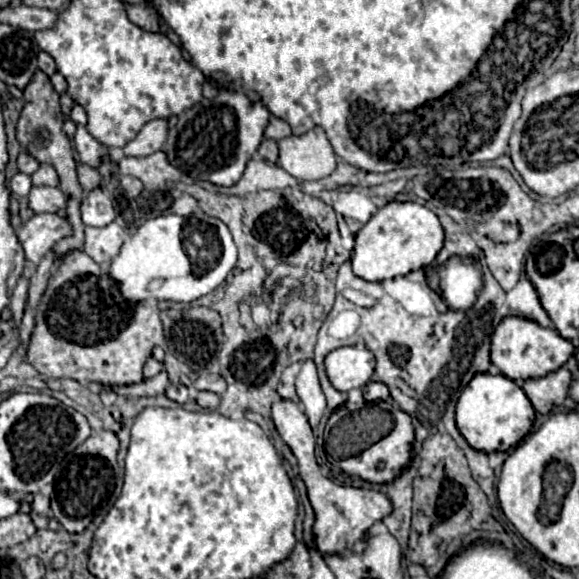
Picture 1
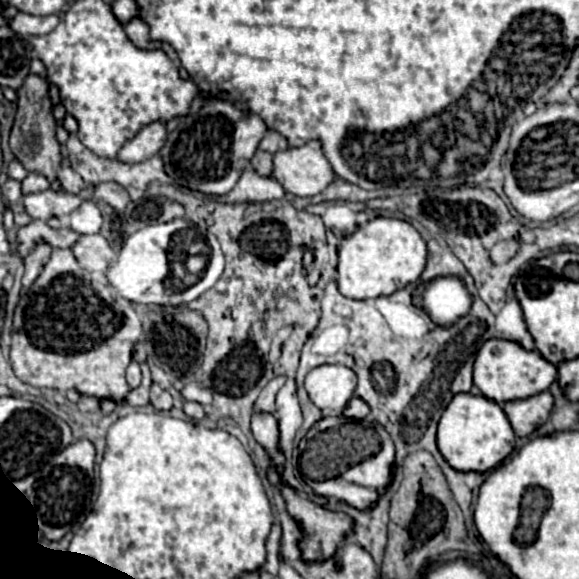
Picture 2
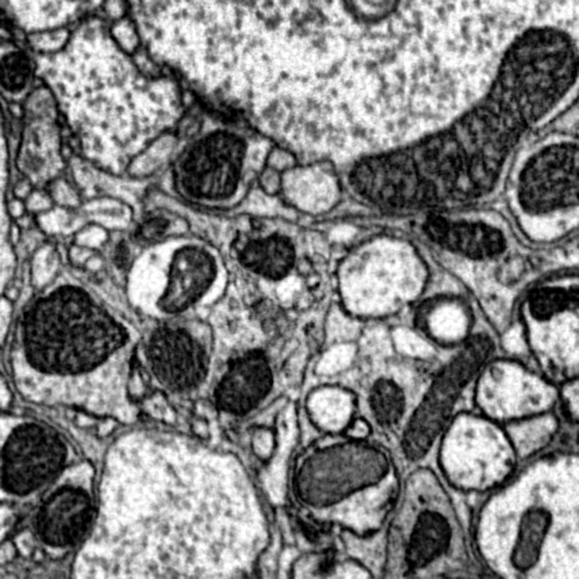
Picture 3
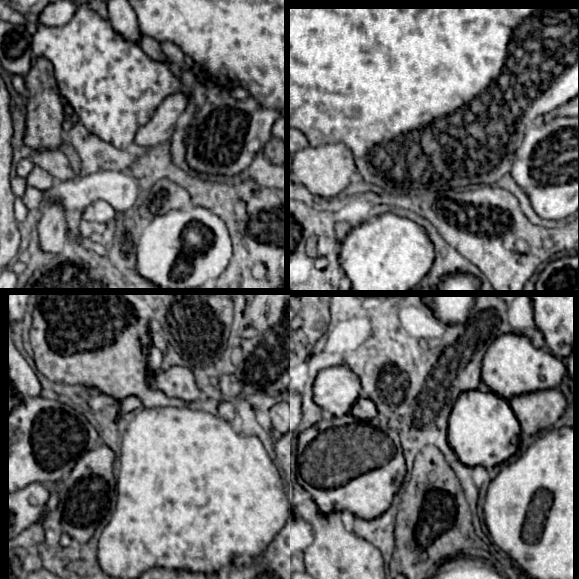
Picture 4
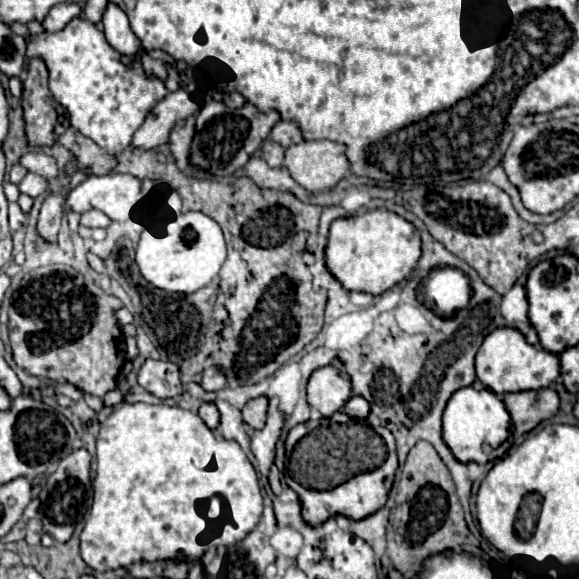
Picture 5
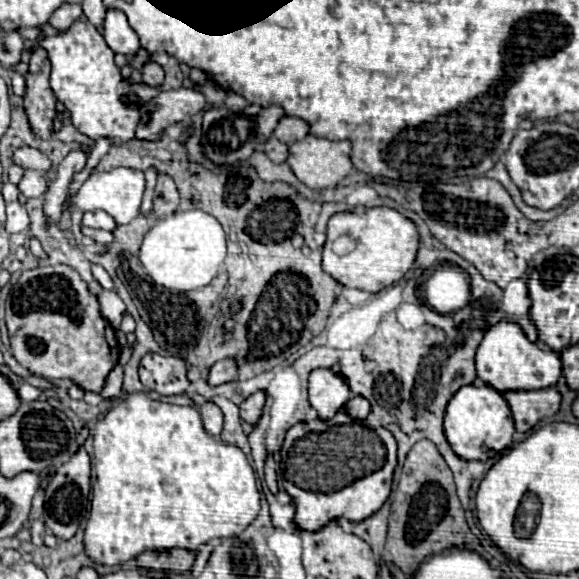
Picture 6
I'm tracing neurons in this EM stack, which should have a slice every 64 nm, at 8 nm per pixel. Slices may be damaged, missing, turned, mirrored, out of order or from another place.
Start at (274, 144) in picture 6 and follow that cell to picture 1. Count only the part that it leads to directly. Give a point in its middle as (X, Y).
(269, 150)

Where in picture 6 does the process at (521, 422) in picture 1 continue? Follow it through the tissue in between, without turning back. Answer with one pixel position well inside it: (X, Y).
(478, 423)

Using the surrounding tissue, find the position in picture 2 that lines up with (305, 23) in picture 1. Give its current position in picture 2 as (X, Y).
(300, 39)

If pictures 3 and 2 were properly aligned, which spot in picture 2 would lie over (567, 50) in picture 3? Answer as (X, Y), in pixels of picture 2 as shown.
(562, 27)

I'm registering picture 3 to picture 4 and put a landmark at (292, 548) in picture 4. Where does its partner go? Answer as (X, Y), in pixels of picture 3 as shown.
(284, 566)

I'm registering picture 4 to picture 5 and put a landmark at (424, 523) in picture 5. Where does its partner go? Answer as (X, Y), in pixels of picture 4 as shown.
(432, 524)

